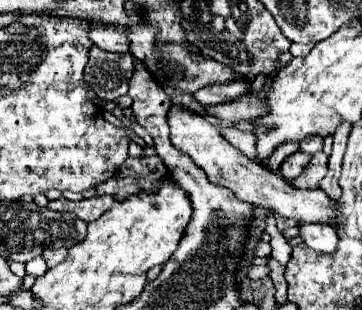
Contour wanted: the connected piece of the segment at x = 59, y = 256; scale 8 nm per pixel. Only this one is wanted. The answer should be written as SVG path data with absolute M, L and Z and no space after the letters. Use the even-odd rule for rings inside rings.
M48 247L42 251L42 257L46 259L48 267L56 267L58 263L64 261L64 257L68 255L68 249L54 249L54 247Z

